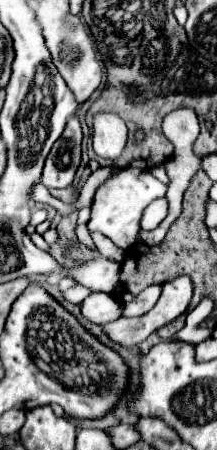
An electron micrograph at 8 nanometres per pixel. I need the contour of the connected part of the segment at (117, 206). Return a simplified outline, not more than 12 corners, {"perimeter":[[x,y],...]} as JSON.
{"perimeter":[[120,169],[97,187],[87,227],[117,247],[137,241],[147,201],[167,185]]}

